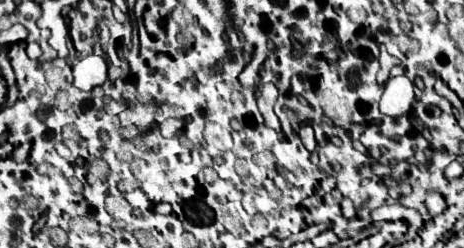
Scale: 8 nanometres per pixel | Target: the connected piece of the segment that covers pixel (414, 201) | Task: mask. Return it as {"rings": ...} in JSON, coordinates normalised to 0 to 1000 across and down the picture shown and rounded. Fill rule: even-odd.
{"rings":[[[890,774],[884,786],[862,794],[858,802],[858,819],[877,839],[894,843],[905,859],[912,883],[916,883],[916,875],[922,871],[922,855],[912,823],[914,802]]]}

